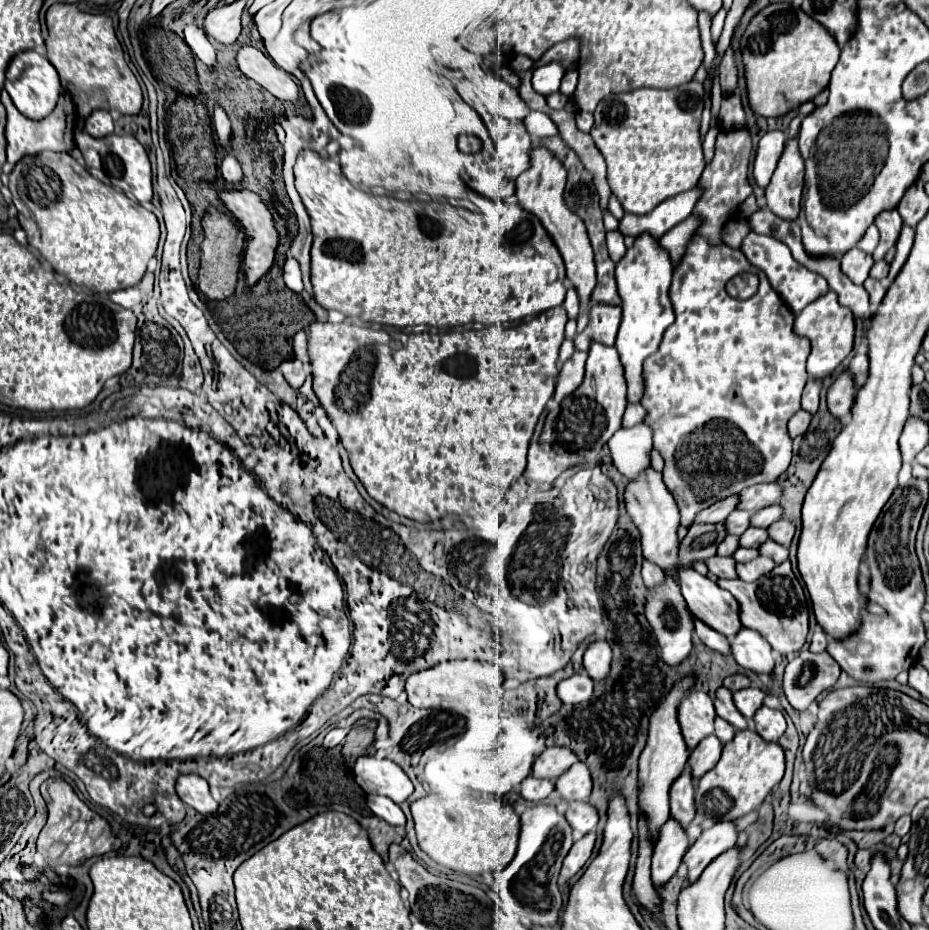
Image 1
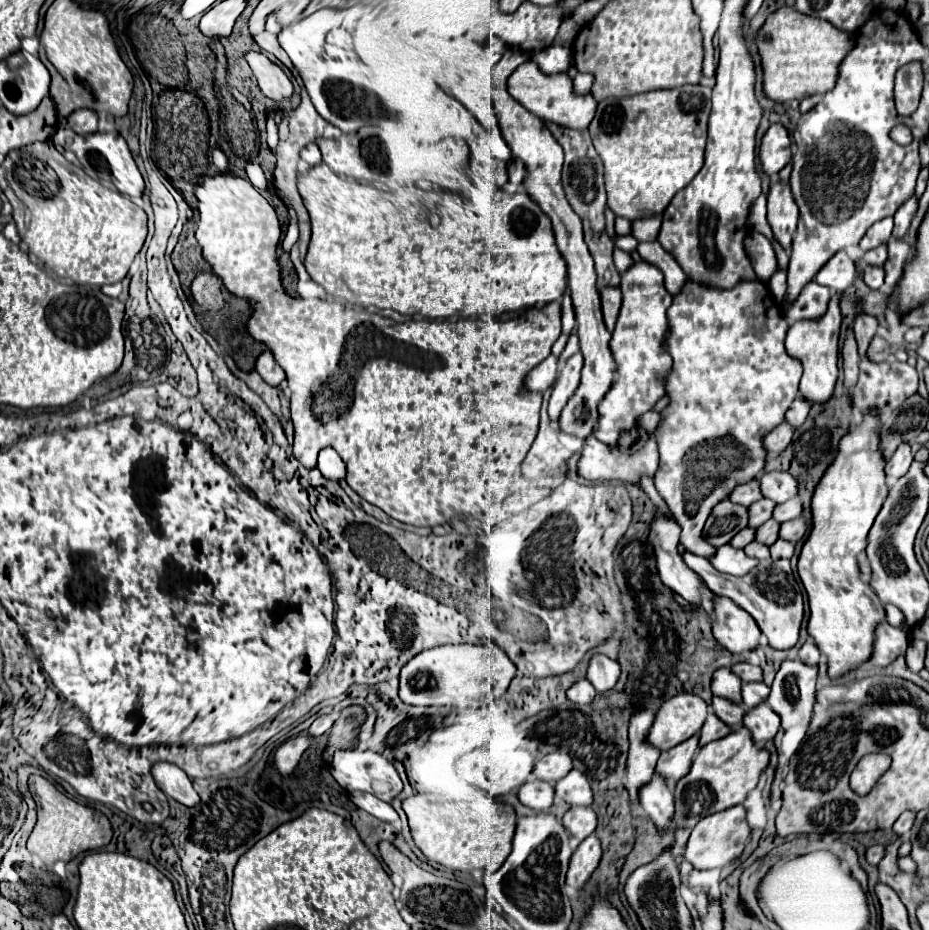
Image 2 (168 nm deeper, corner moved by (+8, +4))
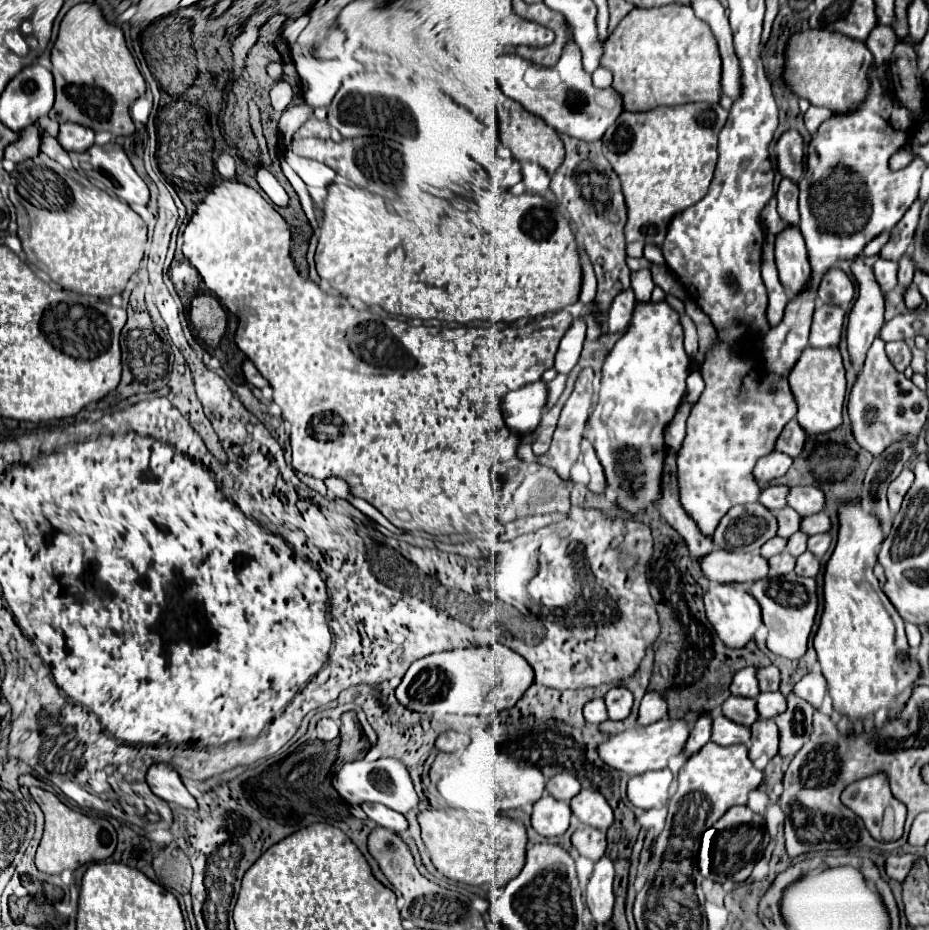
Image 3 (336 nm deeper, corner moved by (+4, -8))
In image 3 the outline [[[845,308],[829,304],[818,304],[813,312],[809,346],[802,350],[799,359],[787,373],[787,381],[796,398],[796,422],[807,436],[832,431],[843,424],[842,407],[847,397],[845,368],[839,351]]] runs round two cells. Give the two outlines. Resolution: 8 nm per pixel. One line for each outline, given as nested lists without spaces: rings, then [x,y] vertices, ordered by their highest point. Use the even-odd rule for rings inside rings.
[[[818,304],[813,312],[809,346],[838,346],[842,333],[845,308],[829,304]]]
[[[806,346],[787,373],[787,381],[796,398],[796,422],[807,436],[832,431],[843,424],[842,407],[847,397],[845,368],[838,346]]]

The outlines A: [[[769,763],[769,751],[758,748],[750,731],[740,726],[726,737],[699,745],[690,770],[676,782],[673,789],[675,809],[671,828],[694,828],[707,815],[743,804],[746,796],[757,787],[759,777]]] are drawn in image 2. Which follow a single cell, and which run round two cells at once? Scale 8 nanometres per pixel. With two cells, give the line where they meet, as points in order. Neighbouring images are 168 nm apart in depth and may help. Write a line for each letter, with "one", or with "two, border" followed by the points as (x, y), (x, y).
A: one

